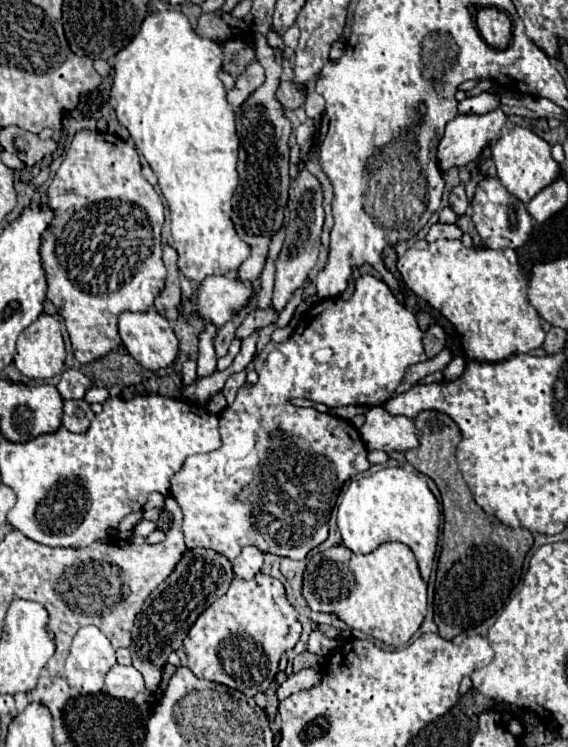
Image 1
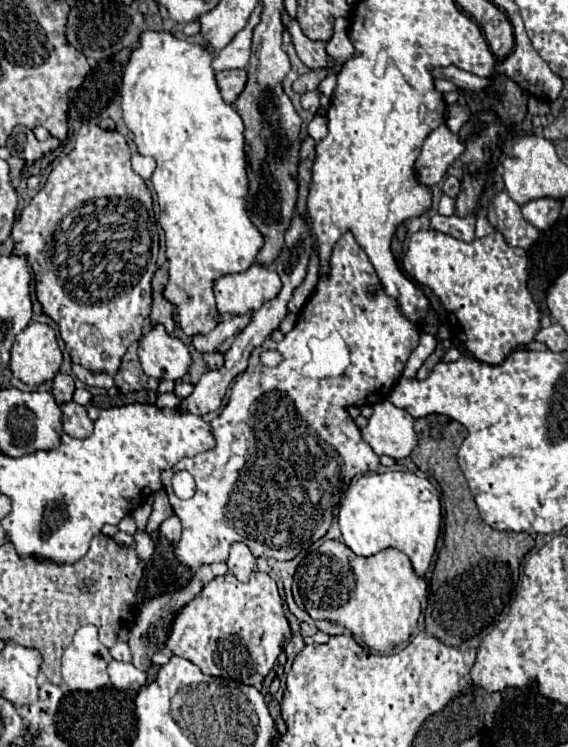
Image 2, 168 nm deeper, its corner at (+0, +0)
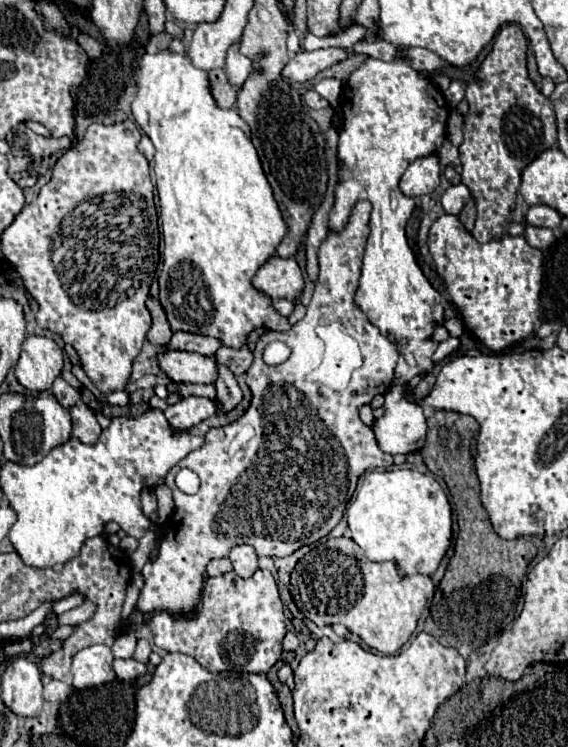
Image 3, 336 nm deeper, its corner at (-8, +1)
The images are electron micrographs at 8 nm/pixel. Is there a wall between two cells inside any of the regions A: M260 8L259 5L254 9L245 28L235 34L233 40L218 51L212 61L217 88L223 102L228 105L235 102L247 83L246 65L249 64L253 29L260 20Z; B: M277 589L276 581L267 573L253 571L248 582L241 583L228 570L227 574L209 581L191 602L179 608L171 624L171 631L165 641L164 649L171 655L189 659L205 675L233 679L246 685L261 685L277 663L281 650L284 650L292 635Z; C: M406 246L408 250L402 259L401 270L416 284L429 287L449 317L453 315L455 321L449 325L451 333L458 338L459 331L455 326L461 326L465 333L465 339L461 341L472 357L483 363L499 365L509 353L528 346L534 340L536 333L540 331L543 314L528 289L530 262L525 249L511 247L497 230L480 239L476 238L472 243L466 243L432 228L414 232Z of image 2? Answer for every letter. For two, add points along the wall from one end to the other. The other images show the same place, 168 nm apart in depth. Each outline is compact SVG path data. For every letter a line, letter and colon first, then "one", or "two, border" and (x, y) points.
A: two, border (245, 68), (226, 69), (216, 72)
B: one
C: one

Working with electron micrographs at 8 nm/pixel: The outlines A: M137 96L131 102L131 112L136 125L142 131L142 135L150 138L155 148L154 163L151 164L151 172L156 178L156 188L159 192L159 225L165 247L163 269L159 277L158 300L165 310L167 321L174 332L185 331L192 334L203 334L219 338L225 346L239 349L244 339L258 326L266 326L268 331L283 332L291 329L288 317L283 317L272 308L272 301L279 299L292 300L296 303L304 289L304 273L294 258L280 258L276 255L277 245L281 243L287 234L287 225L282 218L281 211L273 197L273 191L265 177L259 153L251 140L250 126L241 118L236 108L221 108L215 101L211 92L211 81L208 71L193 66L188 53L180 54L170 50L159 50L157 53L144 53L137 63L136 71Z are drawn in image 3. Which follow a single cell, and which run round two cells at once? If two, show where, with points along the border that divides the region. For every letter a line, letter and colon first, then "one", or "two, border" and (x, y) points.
A: two, border (275, 255), (271, 255), (256, 270), (251, 279), (253, 287), (271, 301)

